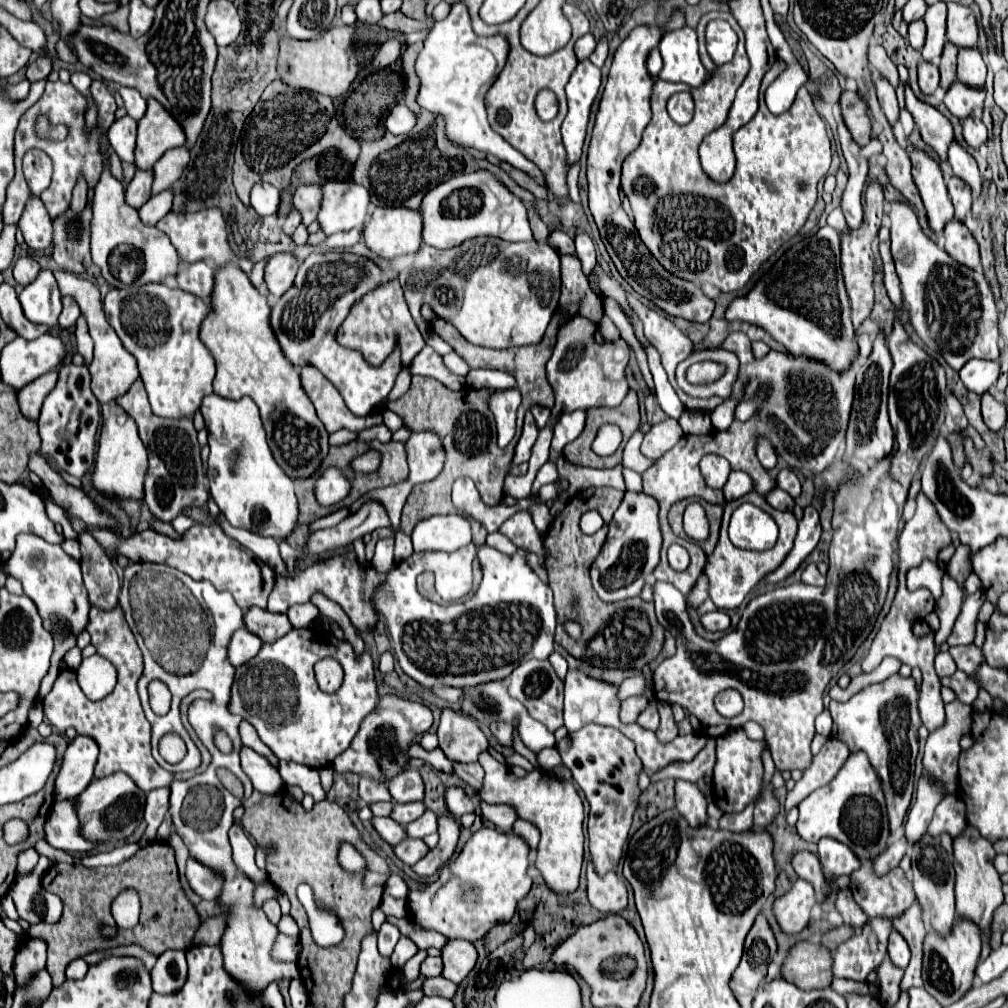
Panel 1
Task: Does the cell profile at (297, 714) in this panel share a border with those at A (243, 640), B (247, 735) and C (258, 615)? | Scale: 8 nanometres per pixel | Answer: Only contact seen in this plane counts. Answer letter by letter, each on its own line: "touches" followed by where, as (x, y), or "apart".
A: touches (252, 657)
B: touches (260, 739)
C: touches (280, 637)

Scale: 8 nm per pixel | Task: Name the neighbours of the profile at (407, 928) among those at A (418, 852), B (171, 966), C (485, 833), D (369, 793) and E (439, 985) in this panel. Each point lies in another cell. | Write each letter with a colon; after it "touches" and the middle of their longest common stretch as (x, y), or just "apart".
A: apart
B: apart
C: touches (427, 929)
D: apart
E: apart

